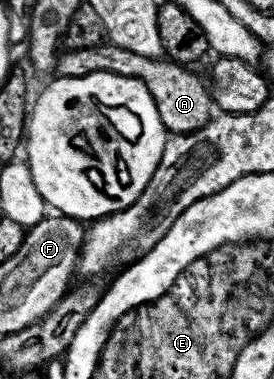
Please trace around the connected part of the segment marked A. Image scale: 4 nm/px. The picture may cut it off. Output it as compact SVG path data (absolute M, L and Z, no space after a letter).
M113 46L115 74L138 79L151 93L157 106L157 112L166 132L174 135L191 135L200 131L212 122L215 116L215 104L210 88L196 75L196 70L188 66L174 63L168 57L143 57L139 53L131 53L131 49Z

